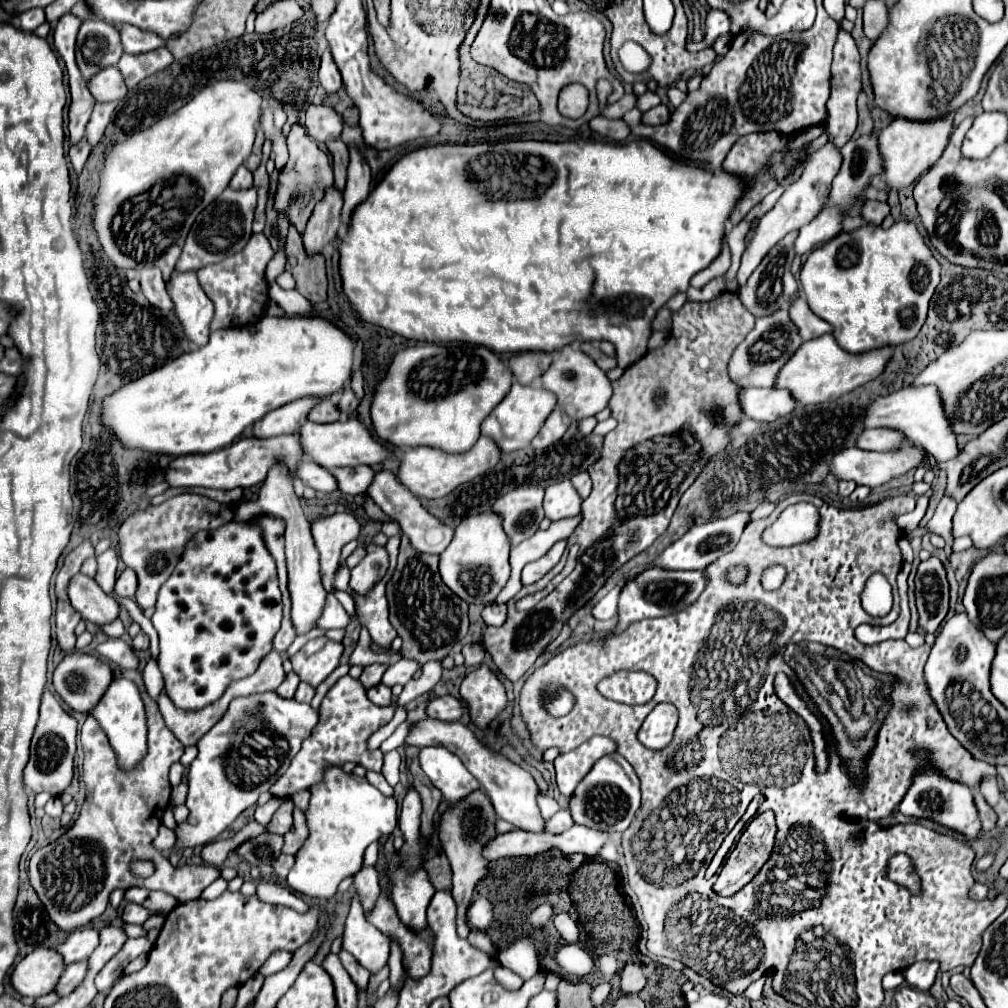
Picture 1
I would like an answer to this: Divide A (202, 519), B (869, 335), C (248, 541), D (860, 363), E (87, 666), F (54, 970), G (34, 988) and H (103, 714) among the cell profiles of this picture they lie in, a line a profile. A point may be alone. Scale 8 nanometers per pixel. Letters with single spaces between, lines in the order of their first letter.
A
B
C
D
E
F G
H

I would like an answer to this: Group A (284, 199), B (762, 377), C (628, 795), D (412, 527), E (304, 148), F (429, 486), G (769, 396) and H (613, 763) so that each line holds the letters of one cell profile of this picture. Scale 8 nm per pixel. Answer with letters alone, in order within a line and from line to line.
A E
B
C H
D
F
G

